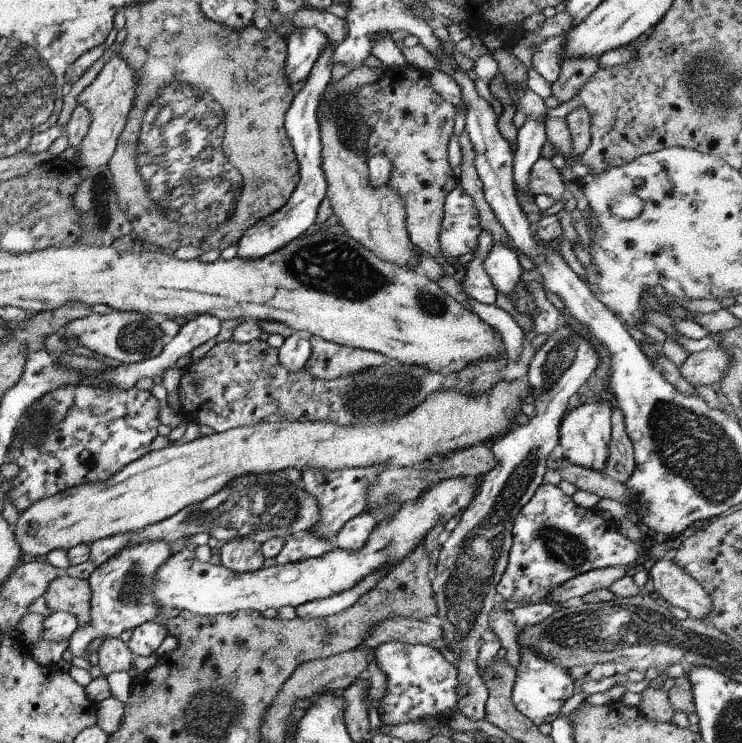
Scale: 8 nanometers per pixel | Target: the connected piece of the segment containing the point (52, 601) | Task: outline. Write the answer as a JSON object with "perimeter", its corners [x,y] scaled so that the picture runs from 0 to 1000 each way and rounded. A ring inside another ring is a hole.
{"perimeter":[[[80,771],[77,778],[66,783],[57,802],[62,816],[69,818],[70,824],[101,826],[104,845],[120,837],[121,791],[119,782],[93,778]]]}

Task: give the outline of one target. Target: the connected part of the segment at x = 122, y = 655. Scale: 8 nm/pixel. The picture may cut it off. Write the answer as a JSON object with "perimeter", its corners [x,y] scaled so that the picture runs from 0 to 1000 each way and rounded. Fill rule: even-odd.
{"perimeter":[[[144,857],[137,861],[131,875],[131,896],[137,908],[151,904],[174,902],[179,882],[171,868],[158,857]]]}

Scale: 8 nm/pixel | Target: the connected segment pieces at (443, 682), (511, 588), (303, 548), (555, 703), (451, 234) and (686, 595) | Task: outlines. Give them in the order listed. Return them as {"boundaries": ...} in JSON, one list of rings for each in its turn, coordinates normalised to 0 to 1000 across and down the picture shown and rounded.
{"boundaries":[[[[520,864],[507,869],[504,880],[505,894],[518,907],[520,917],[520,926],[508,957],[513,976],[570,972],[578,964],[598,969],[616,957],[619,948],[619,934],[613,931],[613,926],[619,923],[616,902],[592,876],[569,867]]],[[[729,650],[691,700],[685,752],[678,773],[667,787],[671,806],[705,814],[737,812],[740,797],[756,789],[761,781],[802,766],[848,762],[861,748],[861,735],[832,715],[832,704],[805,694],[801,685],[788,686],[778,681],[751,653]]],[[[400,717],[385,725],[379,740],[368,752],[372,760],[398,759],[398,756],[435,748],[435,746],[446,743],[450,736],[441,724],[427,724],[416,717]]],[[[698,869],[699,894],[695,898],[694,915],[689,930],[689,942],[691,950],[716,969],[721,977],[726,974],[740,974],[751,966],[753,953],[759,945],[779,929],[772,923],[772,914],[764,902],[756,896],[748,896],[745,891],[724,883],[718,872],[702,872]]],[[[615,250],[598,266],[597,288],[590,318],[592,336],[608,347],[619,347],[621,342],[637,341],[637,336],[643,334],[643,318],[648,311],[644,285],[639,272],[621,256],[621,252]]],[[[900,750],[880,756],[872,770],[873,793],[881,801],[891,802],[899,814],[926,822],[926,832],[950,837],[950,829],[958,824],[956,799],[930,775],[912,764],[912,759]]]]}

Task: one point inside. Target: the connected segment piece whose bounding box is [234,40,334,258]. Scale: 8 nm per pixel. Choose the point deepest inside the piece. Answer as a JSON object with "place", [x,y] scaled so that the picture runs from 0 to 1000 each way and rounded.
{"place":[363,315]}

